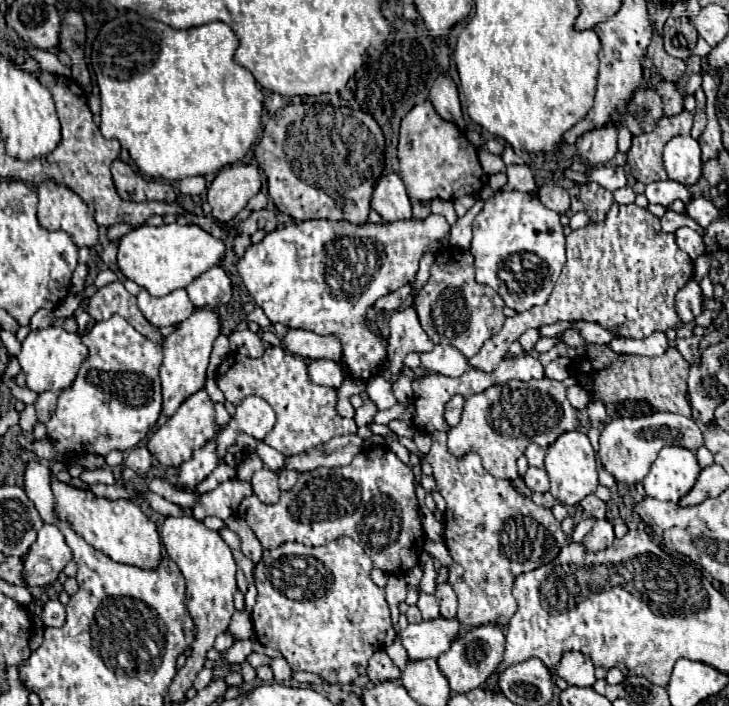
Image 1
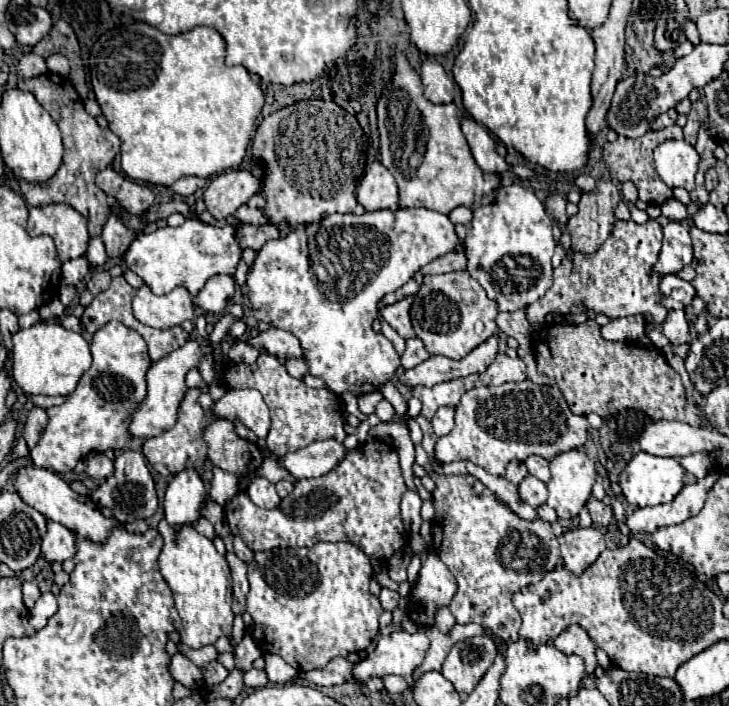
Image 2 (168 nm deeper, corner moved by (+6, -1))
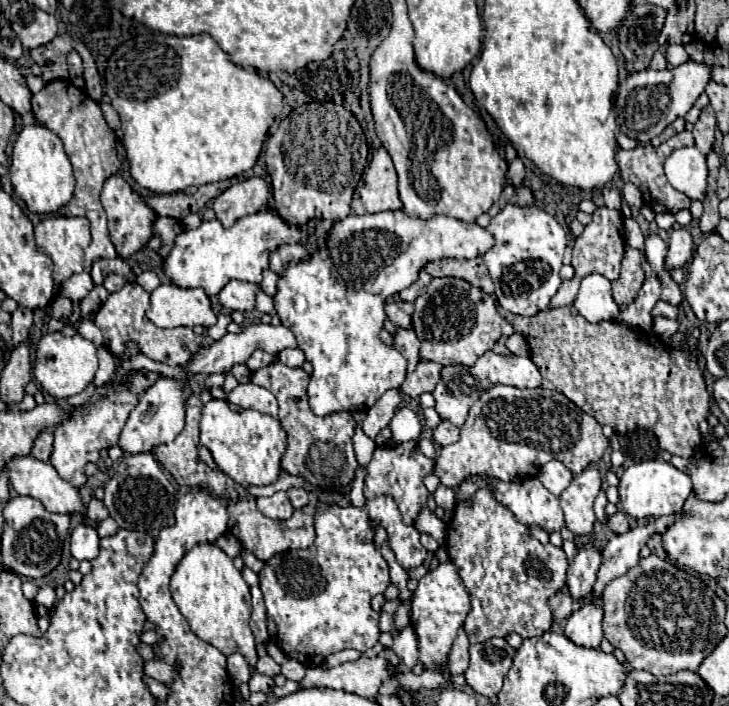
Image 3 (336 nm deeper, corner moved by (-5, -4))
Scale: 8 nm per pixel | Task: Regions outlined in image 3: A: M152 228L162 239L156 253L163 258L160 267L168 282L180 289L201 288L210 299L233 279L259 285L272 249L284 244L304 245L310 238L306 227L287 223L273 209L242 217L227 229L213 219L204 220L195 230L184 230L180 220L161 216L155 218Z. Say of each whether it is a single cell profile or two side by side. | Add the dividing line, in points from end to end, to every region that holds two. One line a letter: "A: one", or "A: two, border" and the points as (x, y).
A: two, border (183, 229), (173, 239), (169, 250), (162, 257)

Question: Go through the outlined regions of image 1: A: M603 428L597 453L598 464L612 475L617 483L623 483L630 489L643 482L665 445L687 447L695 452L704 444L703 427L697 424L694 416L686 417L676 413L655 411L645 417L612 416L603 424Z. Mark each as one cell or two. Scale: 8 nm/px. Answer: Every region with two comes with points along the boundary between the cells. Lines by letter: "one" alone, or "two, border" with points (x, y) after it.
A: one

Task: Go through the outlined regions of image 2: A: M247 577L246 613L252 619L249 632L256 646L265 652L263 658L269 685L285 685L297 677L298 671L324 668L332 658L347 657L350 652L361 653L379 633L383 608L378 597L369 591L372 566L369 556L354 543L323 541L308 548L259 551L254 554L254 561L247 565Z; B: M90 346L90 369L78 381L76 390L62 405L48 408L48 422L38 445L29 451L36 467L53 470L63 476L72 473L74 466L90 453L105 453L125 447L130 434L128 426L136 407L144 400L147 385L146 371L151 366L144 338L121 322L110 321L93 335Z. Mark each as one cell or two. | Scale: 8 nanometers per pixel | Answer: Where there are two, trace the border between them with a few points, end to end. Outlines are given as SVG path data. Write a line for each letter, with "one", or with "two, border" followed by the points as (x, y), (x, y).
A: two, border (265, 653), (276, 653), (299, 670)
B: one

